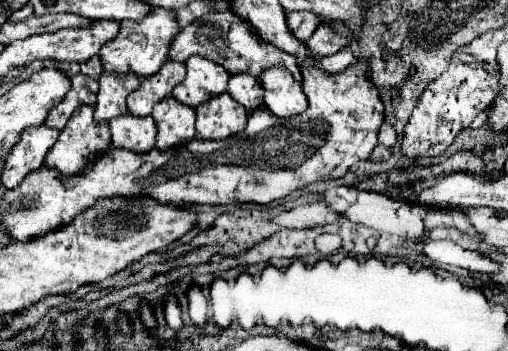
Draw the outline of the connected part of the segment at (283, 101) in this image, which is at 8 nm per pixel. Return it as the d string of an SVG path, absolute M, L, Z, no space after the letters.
M270 67L258 79L264 87L264 103L276 117L292 117L308 107L300 83L296 83L292 73L284 71L284 67Z

